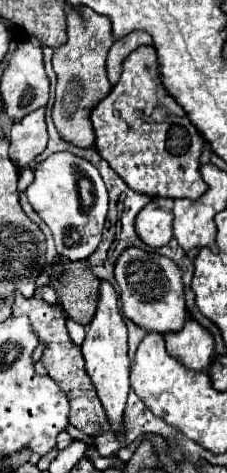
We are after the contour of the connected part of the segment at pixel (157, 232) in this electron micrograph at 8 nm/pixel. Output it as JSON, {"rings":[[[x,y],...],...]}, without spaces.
{"rings":[[[156,200],[148,202],[136,216],[136,232],[150,248],[160,248],[172,238],[172,212],[164,210]]]}

